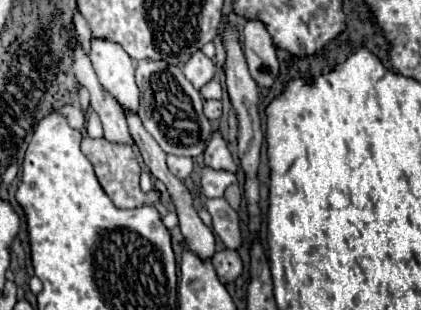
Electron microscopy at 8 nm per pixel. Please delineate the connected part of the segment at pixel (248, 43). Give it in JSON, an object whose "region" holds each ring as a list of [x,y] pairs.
{"region":[[[247,20],[243,30],[243,52],[251,76],[259,86],[271,86],[277,72],[277,54],[273,38],[261,20]]]}

